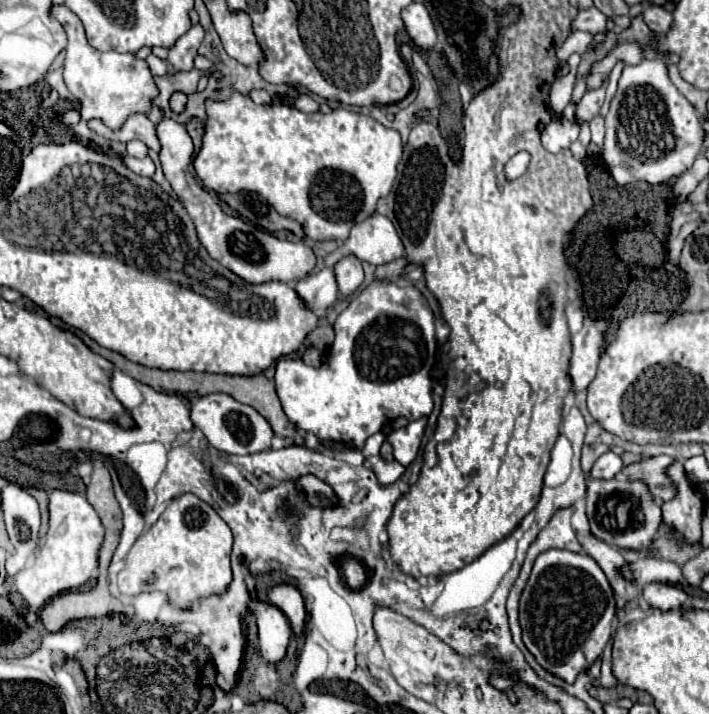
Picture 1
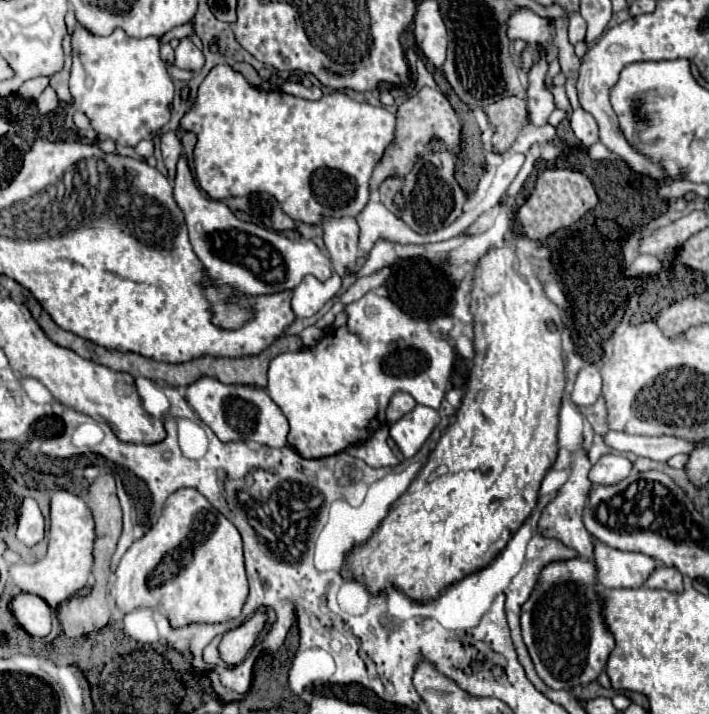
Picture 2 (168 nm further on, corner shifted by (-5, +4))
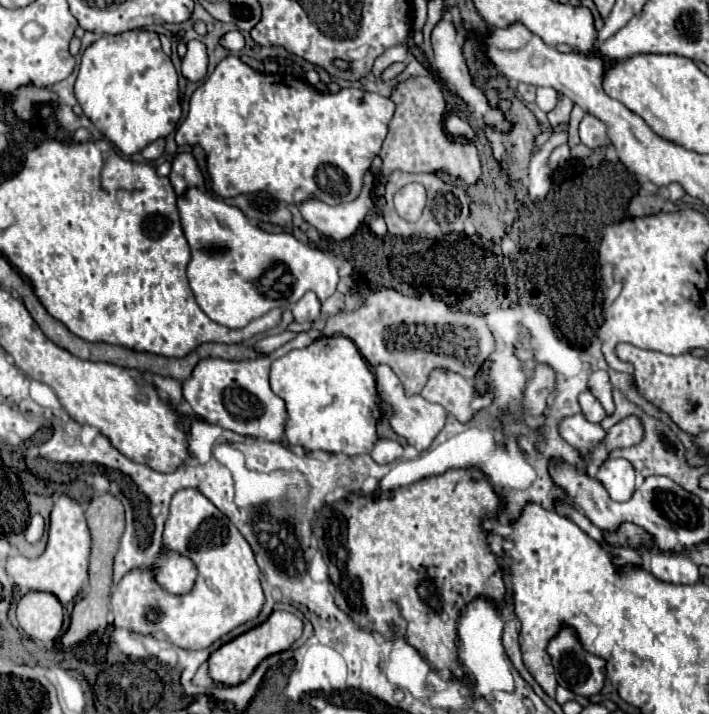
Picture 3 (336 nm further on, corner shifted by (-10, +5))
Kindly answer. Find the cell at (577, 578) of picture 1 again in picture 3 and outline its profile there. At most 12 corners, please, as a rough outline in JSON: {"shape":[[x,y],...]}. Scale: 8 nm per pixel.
{"shape":[[562,626],[546,652],[560,686],[578,696],[602,690],[606,662]]}

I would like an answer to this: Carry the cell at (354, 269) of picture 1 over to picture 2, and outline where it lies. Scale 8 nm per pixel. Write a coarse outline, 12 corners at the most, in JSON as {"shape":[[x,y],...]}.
{"shape":[[323,217],[323,241],[345,275],[357,259],[353,217]]}

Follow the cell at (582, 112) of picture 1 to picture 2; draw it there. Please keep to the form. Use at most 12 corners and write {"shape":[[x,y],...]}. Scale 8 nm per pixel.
{"shape":[[581,107],[571,113],[571,129],[585,147],[599,141],[595,119]]}

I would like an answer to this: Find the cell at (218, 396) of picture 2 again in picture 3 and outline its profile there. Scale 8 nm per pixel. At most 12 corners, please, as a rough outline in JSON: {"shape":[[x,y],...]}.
{"shape":[[270,358],[198,362],[192,412],[240,436],[282,442],[286,404]]}

